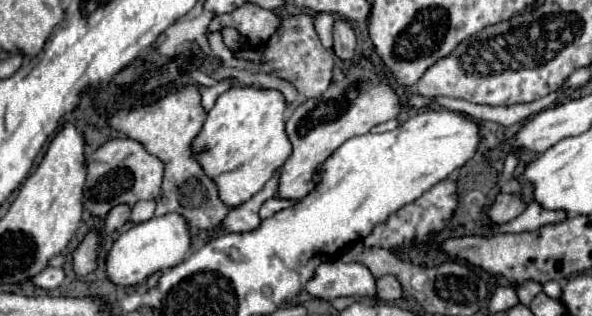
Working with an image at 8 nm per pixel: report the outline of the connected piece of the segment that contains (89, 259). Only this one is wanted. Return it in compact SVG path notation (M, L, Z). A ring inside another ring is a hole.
M93 230L93 232L89 232L89 234L85 236L85 240L77 246L77 250L75 250L75 254L73 254L73 270L75 270L77 274L89 274L89 272L95 270L95 266L97 266L95 258L97 258L97 254L99 254L99 244L101 244L99 234Z

